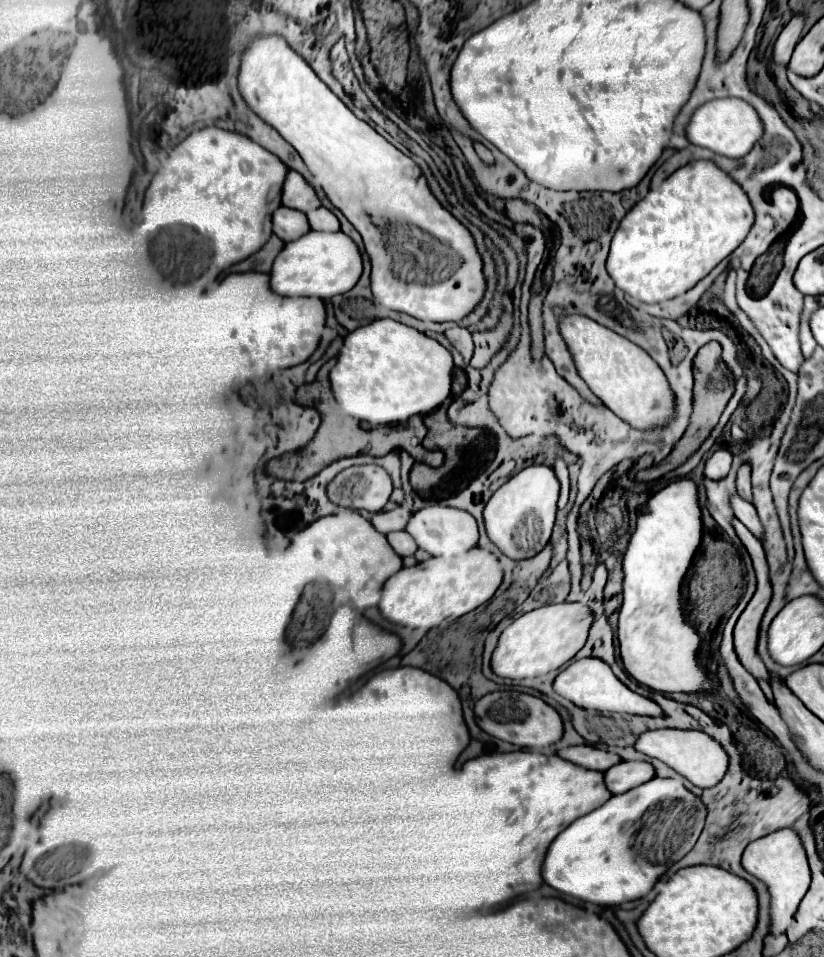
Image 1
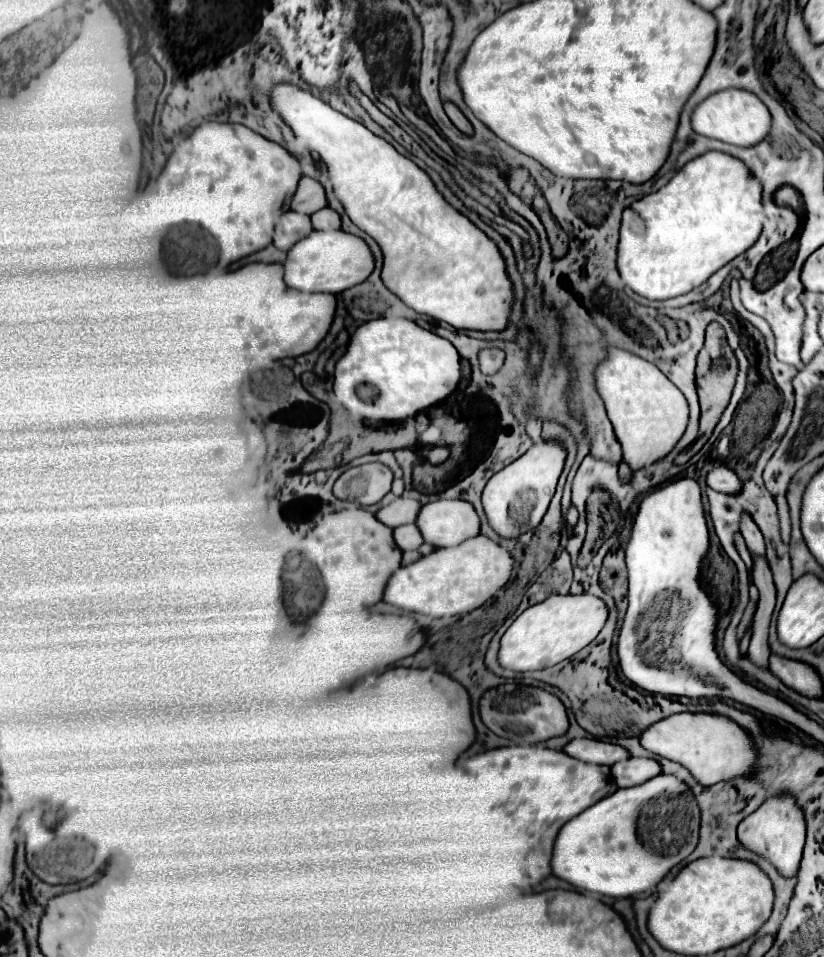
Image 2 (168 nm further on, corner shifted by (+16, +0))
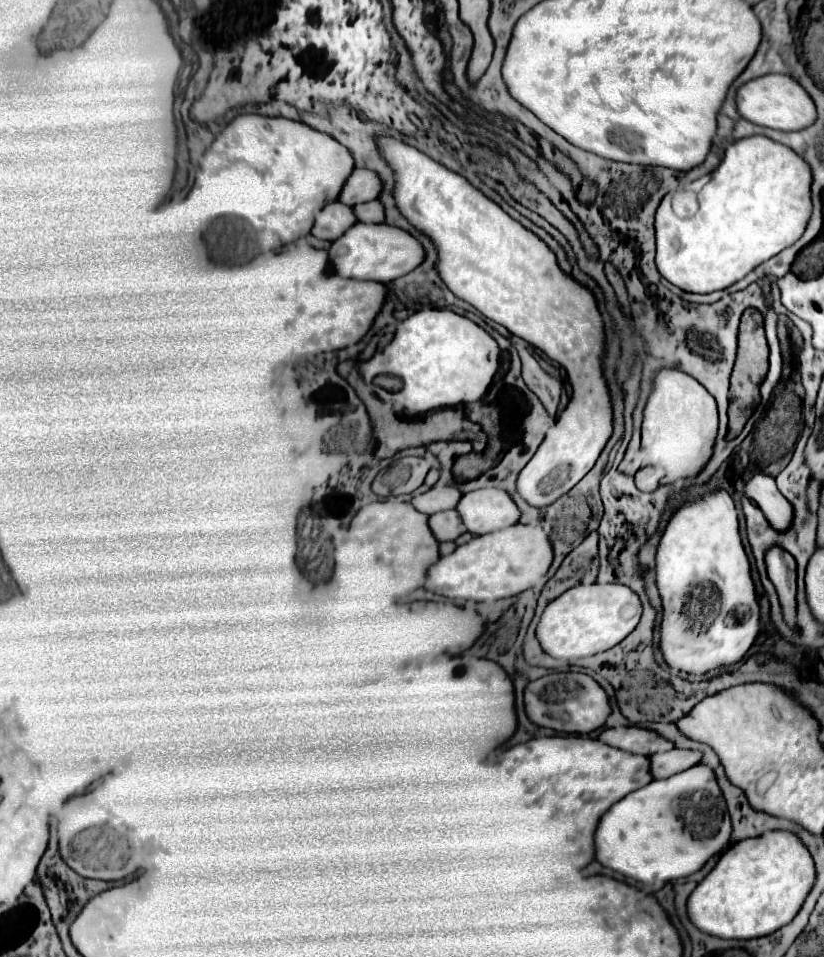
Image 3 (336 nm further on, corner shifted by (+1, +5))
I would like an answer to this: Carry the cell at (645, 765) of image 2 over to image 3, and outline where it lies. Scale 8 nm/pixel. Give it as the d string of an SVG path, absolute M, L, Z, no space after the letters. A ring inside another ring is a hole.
M673 749L667 753L659 753L651 757L651 773L655 779L667 779L675 773L681 773L701 761L701 751L689 751L689 749Z

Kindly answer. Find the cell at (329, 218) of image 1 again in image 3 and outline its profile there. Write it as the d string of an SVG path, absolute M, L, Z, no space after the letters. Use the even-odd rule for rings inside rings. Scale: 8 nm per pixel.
M371 201L363 205L355 205L355 215L363 223L385 223L385 207L381 201Z

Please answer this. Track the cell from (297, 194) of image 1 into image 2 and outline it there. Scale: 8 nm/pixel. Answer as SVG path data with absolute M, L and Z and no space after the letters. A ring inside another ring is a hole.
M300 178L296 192L290 198L290 210L300 214L312 214L320 208L326 208L324 188L312 178Z

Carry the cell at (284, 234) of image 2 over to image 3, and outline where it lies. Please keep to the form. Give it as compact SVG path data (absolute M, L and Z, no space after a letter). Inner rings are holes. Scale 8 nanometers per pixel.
M331 203L327 207L323 207L315 227L313 227L313 235L319 239L339 239L347 229L351 229L355 225L357 217L353 213L353 207L343 205L343 203Z

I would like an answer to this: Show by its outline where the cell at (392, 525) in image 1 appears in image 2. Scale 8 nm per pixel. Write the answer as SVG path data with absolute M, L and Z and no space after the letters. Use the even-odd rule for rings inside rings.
M396 498L392 504L382 506L382 508L376 512L376 518L378 518L384 526L388 526L388 528L396 528L396 526L402 526L402 524L414 522L418 508L420 508L420 504L418 504L416 500Z

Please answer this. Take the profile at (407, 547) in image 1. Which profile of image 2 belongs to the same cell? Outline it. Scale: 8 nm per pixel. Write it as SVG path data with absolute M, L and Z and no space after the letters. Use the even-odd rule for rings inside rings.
M404 524L404 526L400 526L400 528L394 528L394 530L392 530L392 536L394 536L396 546L398 546L402 552L406 552L406 550L418 550L420 544L424 542L422 536L420 536L420 532L416 532L414 524Z

